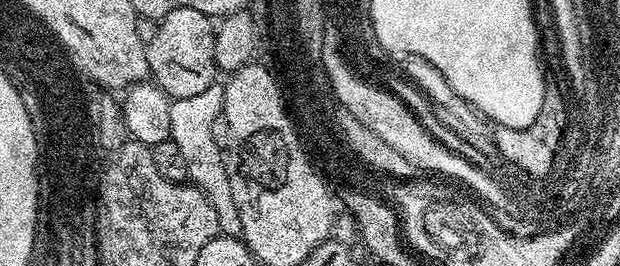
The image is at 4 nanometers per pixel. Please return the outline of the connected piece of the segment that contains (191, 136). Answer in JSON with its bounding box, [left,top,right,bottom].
[170,83,242,238]

